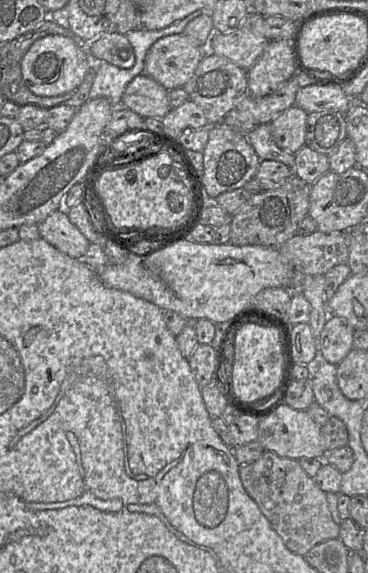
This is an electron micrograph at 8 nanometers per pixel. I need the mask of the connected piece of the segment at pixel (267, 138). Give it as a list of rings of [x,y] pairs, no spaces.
[[[270,123],[260,124],[247,133],[247,138],[262,160],[275,160],[295,169],[295,154],[283,150],[274,142]]]

